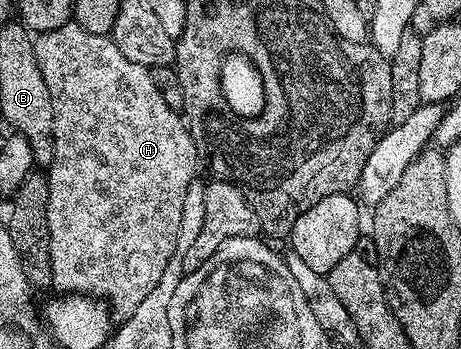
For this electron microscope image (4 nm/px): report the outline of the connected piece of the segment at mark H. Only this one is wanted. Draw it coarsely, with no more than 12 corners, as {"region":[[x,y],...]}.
{"region":[[69,23],[53,101],[51,288],[130,319],[198,177],[153,70]]}

